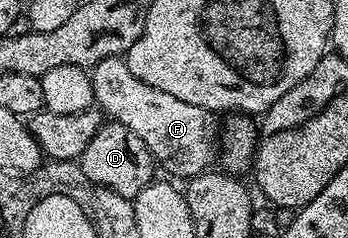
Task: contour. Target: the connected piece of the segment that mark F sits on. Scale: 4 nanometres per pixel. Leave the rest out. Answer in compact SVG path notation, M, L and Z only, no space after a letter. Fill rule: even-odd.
M123 56L105 58L90 69L93 82L95 104L114 123L125 126L145 142L156 165L175 176L190 178L199 176L212 167L217 160L217 144L215 148L215 124L212 113L201 106L193 106L193 102L181 102L181 98L173 98L173 94L165 94L165 90L157 90L141 78L133 75Z

